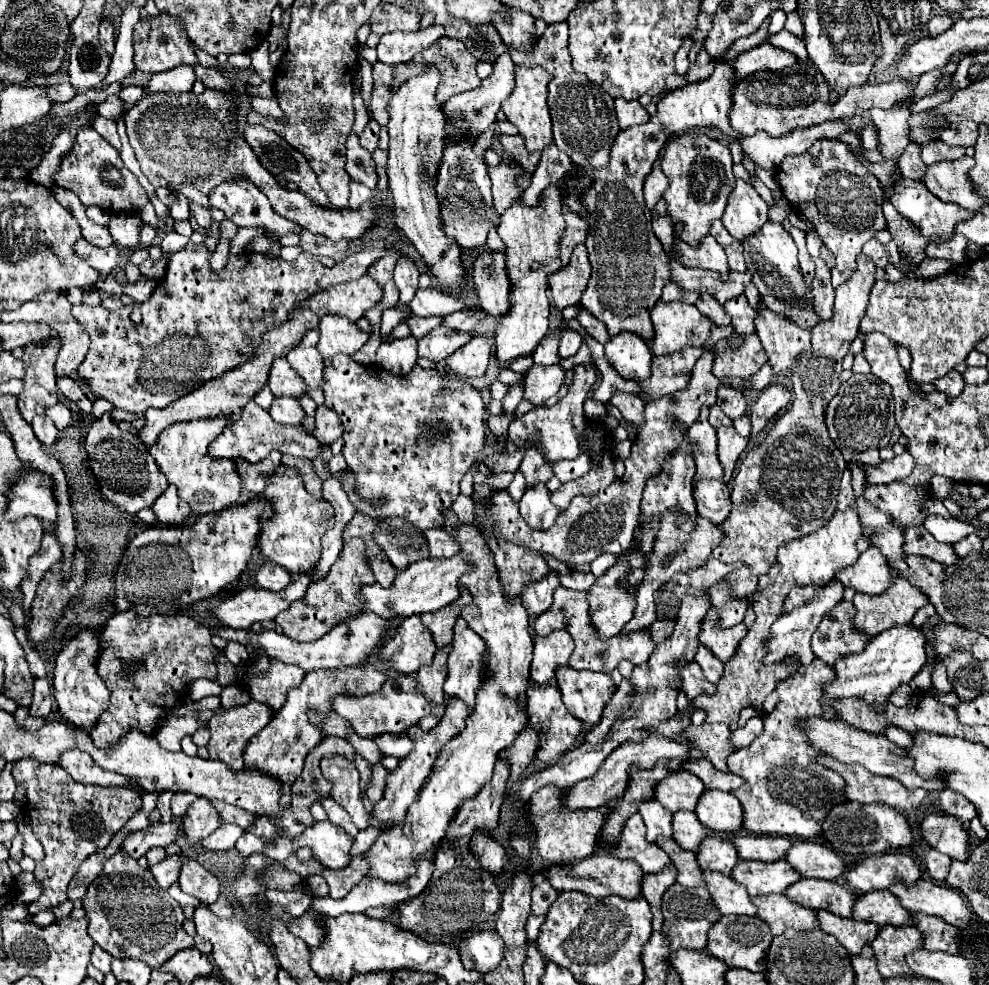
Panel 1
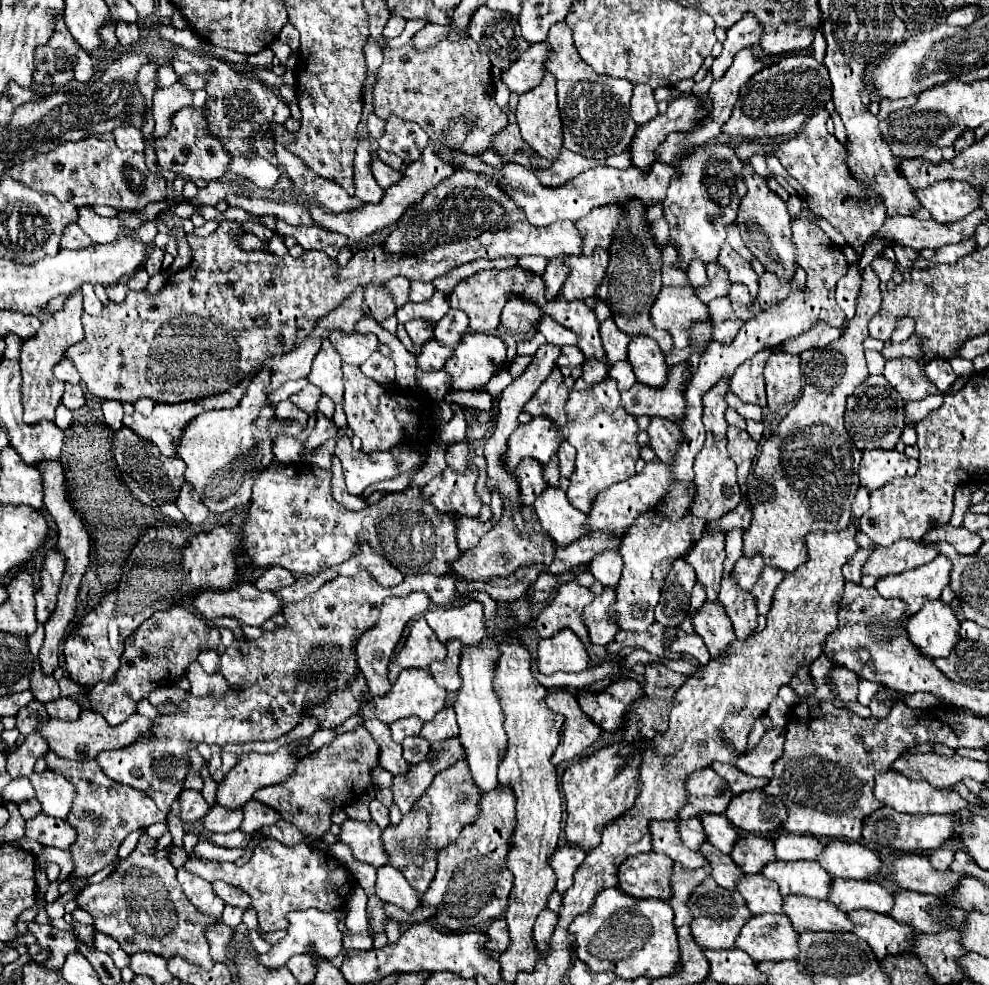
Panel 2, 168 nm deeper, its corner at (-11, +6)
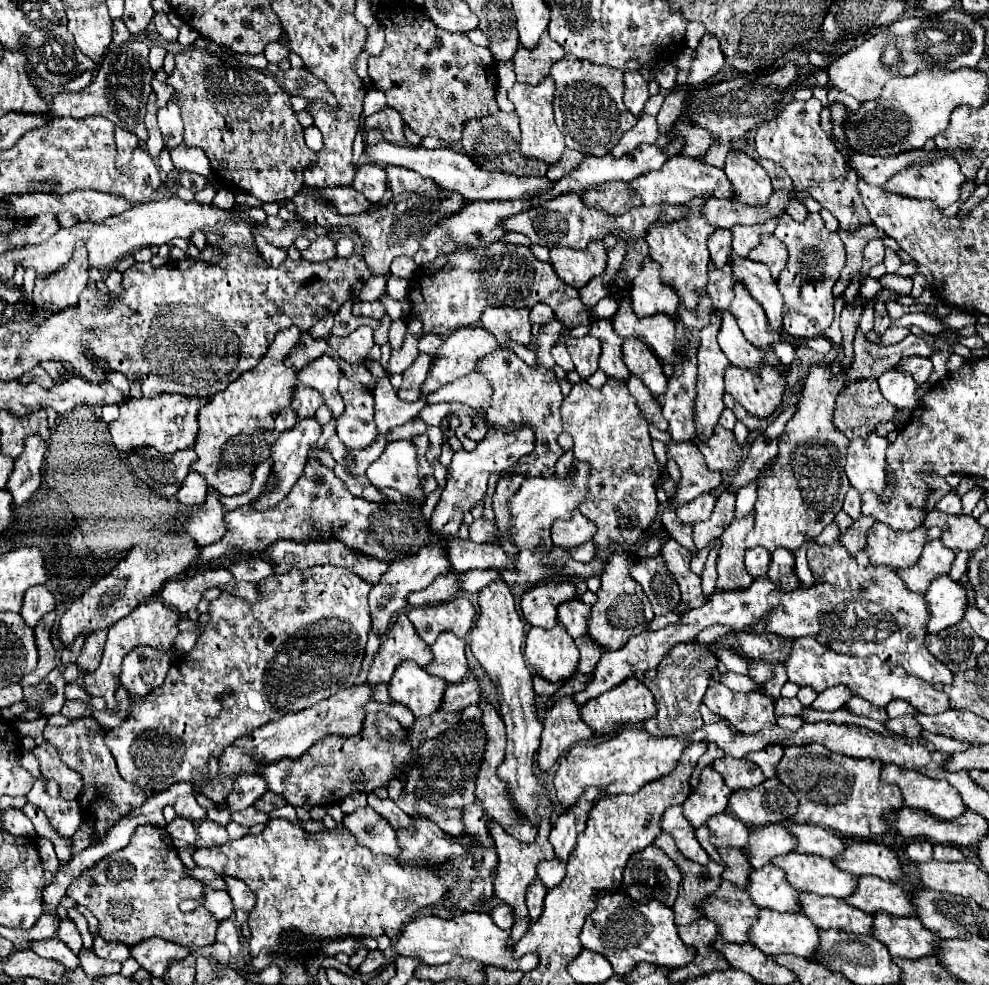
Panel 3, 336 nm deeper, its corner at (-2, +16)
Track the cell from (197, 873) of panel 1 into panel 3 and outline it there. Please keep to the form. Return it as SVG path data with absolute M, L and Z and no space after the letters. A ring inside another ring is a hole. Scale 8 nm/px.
M226 878L226 884L228 884L228 894L230 894L232 902L234 902L234 908L250 912L254 908L254 904L256 904L254 892L250 892L250 888L238 878Z

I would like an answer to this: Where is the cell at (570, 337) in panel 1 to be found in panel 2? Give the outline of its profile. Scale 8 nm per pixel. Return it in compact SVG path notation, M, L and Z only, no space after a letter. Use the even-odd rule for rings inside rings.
M543 316L541 324L539 324L539 332L547 338L549 344L555 344L555 346L565 346L565 344L577 346L577 342L579 342L579 336L575 332L567 330L559 322L555 322L551 316Z

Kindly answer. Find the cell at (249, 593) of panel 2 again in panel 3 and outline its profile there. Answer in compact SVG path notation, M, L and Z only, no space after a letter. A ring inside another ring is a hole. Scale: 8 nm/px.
M224 568L196 572L196 574L184 576L184 578L164 582L164 586L160 590L160 598L166 606L178 610L180 614L186 614L188 610L196 610L202 594L208 588L228 584L230 580L232 580L232 574Z

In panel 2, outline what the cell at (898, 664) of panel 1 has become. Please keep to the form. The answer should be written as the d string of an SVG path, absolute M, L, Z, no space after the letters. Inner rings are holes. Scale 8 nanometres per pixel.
M927 602L909 618L907 634L913 646L927 658L943 658L959 642L959 622L949 604Z

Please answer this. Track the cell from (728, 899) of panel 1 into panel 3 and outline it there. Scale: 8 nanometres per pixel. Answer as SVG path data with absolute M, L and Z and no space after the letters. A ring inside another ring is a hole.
M774 864L754 870L746 886L754 904L776 912L800 912L802 906L798 900L798 890L786 882L784 874L786 872Z

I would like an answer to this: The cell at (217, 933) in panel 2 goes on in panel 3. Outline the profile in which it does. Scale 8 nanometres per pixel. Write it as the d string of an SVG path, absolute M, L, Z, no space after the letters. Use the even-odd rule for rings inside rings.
M224 920L218 924L218 932L216 932L216 942L226 944L232 956L238 956L240 952L240 938L238 938L238 928L232 920Z

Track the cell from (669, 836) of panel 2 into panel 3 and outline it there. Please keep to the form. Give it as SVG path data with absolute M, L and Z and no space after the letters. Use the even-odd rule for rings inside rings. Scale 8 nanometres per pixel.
M670 806L664 816L662 816L662 830L668 832L670 836L674 836L676 846L680 848L680 852L698 864L708 864L710 858L708 854L700 848L696 836L694 836L694 828L692 824L682 816L682 808L680 806Z

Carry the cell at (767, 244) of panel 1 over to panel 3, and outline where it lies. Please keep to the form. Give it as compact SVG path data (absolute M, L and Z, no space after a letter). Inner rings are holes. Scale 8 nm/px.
M732 150L726 158L724 172L734 186L736 200L742 204L766 204L774 192L766 170L740 150Z

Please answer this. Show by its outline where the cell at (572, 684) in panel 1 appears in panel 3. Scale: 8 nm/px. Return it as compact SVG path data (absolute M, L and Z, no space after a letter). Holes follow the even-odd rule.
M628 678L624 680L622 684L618 684L616 688L588 700L582 708L580 708L580 716L582 720L594 730L594 734L600 738L600 736L606 736L610 732L614 732L616 728L624 726L624 724L636 724L636 722L644 722L648 720L650 716L654 716L658 712L656 708L656 702L654 702L654 696L650 694L650 690L636 678Z

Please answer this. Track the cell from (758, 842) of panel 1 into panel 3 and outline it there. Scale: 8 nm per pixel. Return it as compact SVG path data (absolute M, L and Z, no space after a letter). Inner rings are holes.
M792 824L788 830L798 838L800 854L836 858L846 848L846 838L842 838L826 828L818 828L814 824Z

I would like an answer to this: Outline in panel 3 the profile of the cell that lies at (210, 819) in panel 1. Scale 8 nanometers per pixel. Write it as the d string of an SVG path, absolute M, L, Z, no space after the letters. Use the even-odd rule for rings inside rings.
M368 684L350 686L342 692L336 692L334 696L302 710L282 716L282 720L274 720L262 728L258 728L254 734L238 738L230 748L226 748L222 756L222 772L224 774L256 774L260 772L260 760L264 764L278 762L282 758L298 758L302 756L310 746L314 746L320 738L326 734L338 734L338 736L354 736L362 730L364 718L366 718L366 704L372 700L372 688Z

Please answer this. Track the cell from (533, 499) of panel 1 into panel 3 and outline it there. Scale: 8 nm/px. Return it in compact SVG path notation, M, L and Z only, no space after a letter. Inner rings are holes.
M578 510L574 512L572 520L556 520L552 526L552 542L564 548L578 548L584 542L592 540L596 528L592 520L586 520Z

